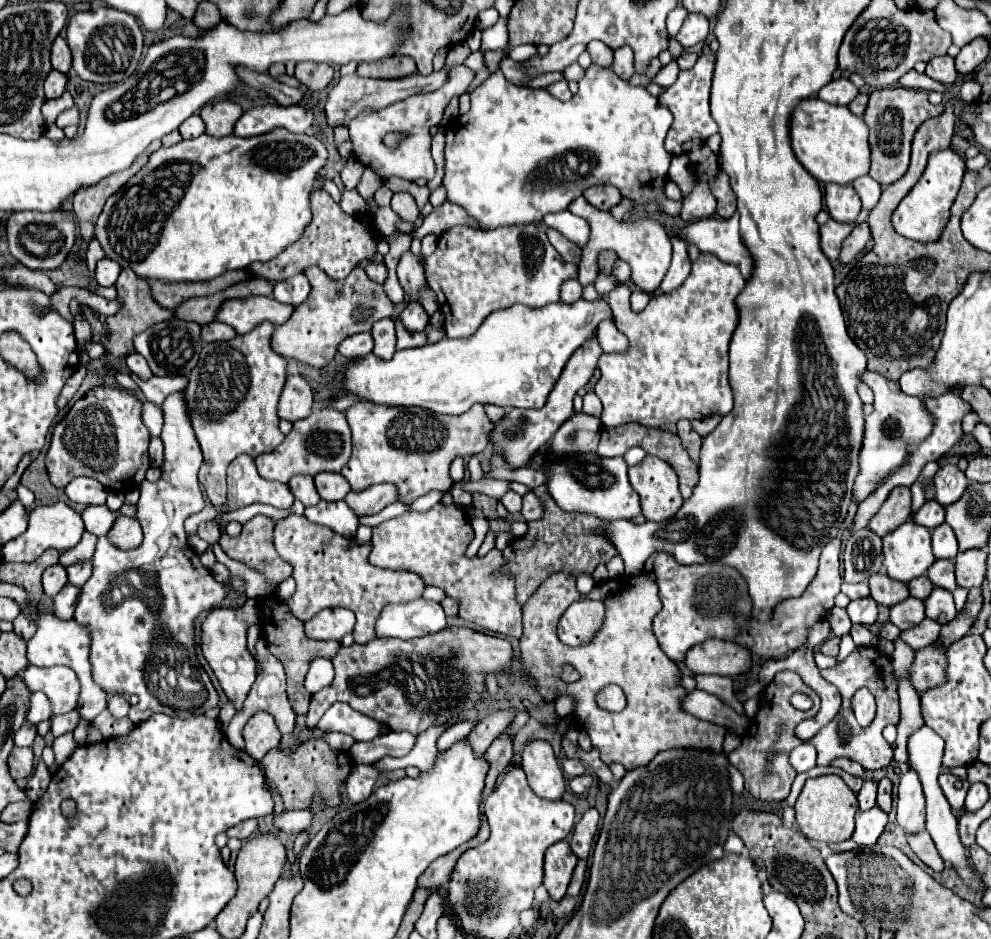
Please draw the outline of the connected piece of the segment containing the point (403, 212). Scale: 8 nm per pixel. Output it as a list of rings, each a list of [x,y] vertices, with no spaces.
[[[397,192],[397,194],[393,194],[393,198],[391,198],[391,210],[399,218],[403,218],[407,222],[415,222],[419,218],[419,208],[417,208],[417,204],[415,204],[415,200],[413,200],[413,196],[409,192]]]

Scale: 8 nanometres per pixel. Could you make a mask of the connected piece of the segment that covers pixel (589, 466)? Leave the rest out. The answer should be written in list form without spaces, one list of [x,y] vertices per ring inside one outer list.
[[[545,444],[545,446],[541,446],[533,454],[533,458],[529,460],[527,468],[533,468],[533,470],[543,468],[547,472],[547,476],[549,476],[547,482],[545,482],[547,490],[549,490],[551,498],[555,500],[555,504],[559,504],[559,508],[565,510],[565,512],[589,512],[589,514],[593,514],[593,516],[597,516],[601,520],[615,520],[615,518],[627,518],[627,520],[631,520],[631,518],[635,518],[635,516],[641,514],[639,496],[637,496],[637,492],[633,492],[633,488],[629,484],[627,464],[625,464],[623,458],[603,458],[597,452],[577,452],[573,456],[565,456],[559,462],[551,462],[549,460],[549,444]]]

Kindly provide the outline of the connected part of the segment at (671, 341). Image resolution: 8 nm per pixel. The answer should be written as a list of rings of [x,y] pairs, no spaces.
[[[711,252],[699,254],[699,258],[693,262],[693,270],[689,278],[677,290],[669,294],[653,296],[647,308],[639,314],[631,312],[629,308],[629,296],[631,296],[629,286],[619,284],[607,296],[607,302],[613,310],[615,326],[629,340],[629,348],[627,352],[603,354],[599,358],[601,378],[595,384],[595,394],[603,404],[603,414],[599,416],[603,426],[637,422],[641,426],[659,428],[671,422],[679,422],[681,418],[695,420],[715,414],[725,416],[733,408],[733,392],[727,378],[727,370],[729,370],[727,350],[733,330],[737,328],[739,322],[739,310],[735,306],[735,298],[743,288],[745,288],[745,278],[741,276],[739,268],[721,262]]]

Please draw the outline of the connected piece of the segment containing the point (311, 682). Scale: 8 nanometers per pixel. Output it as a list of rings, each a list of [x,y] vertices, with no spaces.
[[[317,658],[317,660],[313,660],[313,664],[311,664],[311,668],[309,668],[307,676],[305,676],[305,688],[307,688],[307,692],[315,694],[321,688],[329,686],[331,680],[333,680],[333,664],[331,664],[331,660]]]

